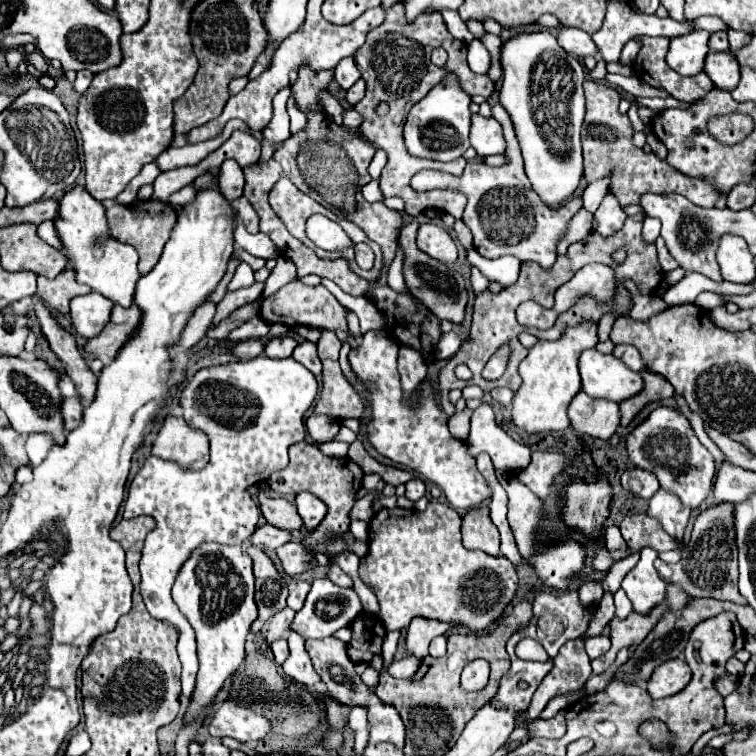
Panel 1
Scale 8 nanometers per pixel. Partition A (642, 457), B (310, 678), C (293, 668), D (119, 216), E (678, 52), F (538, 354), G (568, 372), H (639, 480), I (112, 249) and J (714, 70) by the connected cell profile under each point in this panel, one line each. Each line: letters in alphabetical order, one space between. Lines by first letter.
A
B C
D
E
F G
H
I
J

